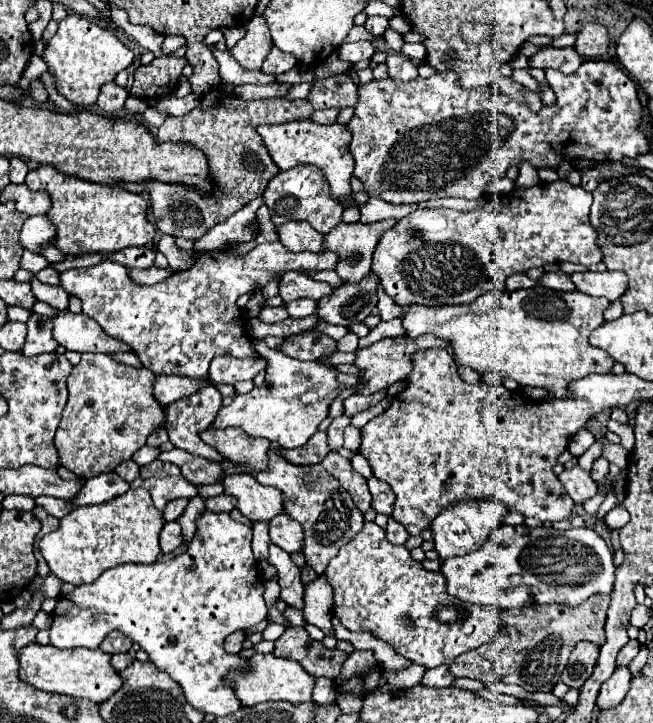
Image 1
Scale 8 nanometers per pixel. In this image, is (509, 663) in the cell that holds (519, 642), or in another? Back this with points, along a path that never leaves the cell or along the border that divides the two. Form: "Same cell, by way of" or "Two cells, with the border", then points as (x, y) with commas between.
Same cell, by way of (510, 651)

